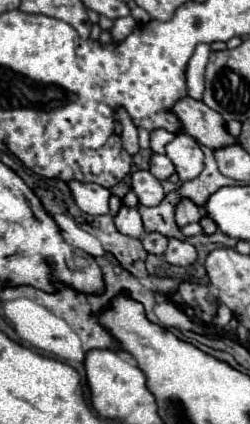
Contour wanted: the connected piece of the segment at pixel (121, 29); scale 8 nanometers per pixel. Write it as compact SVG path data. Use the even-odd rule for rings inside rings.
M126 16L126 18L118 18L118 20L114 20L114 26L112 26L112 38L114 38L116 42L124 40L124 38L134 30L134 26L136 26L136 20L134 20L132 16Z

